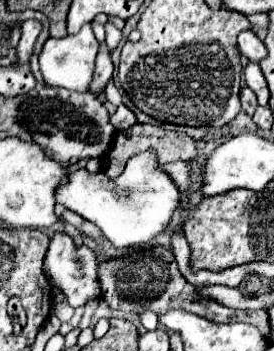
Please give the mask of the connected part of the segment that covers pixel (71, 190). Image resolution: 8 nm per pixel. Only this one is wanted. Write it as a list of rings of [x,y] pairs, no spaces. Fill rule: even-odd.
[[[145,150],[129,158],[123,174],[113,180],[103,172],[93,174],[87,168],[69,172],[65,186],[57,188],[55,202],[99,226],[115,248],[137,248],[149,244],[169,226],[179,204],[179,190],[171,176],[161,170],[157,152]]]

